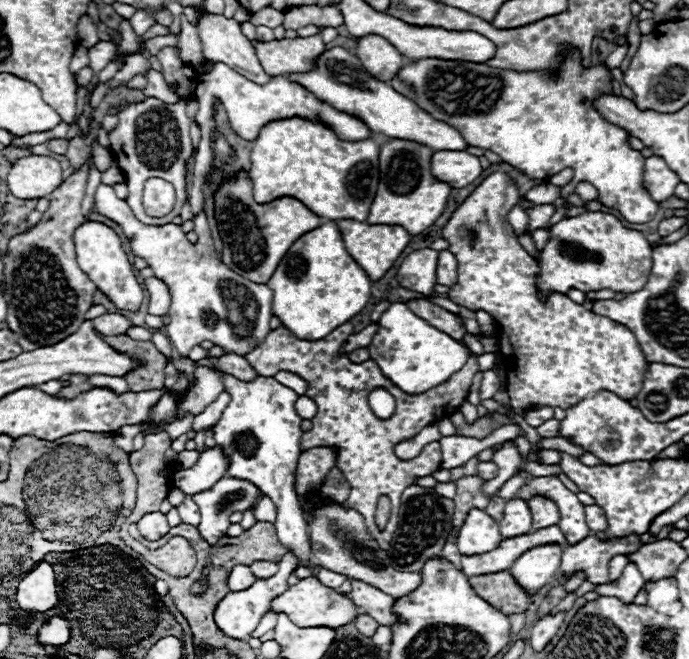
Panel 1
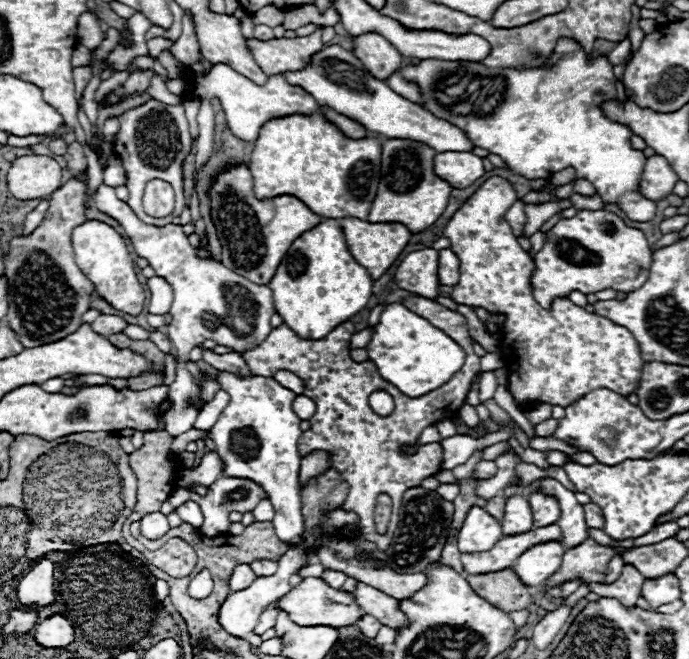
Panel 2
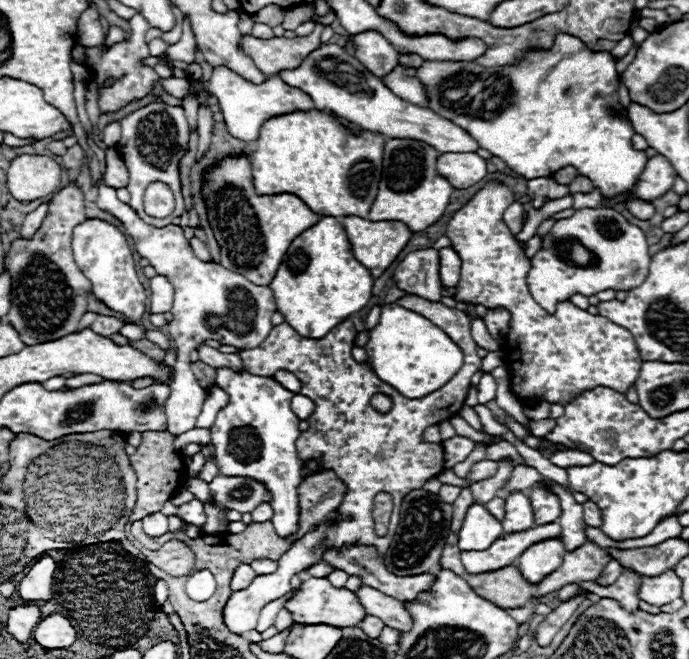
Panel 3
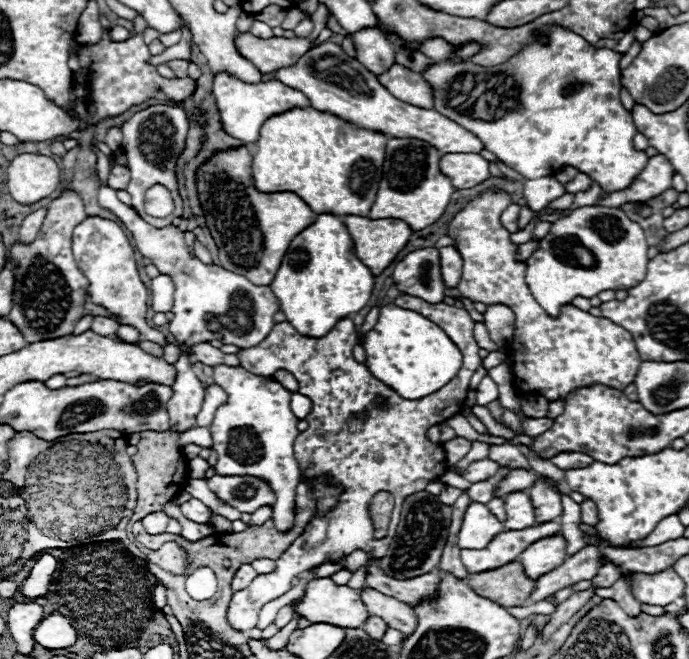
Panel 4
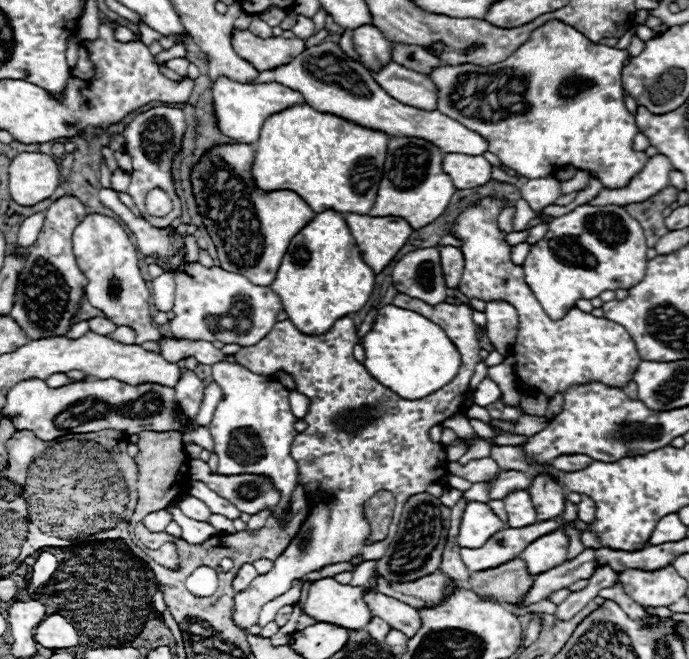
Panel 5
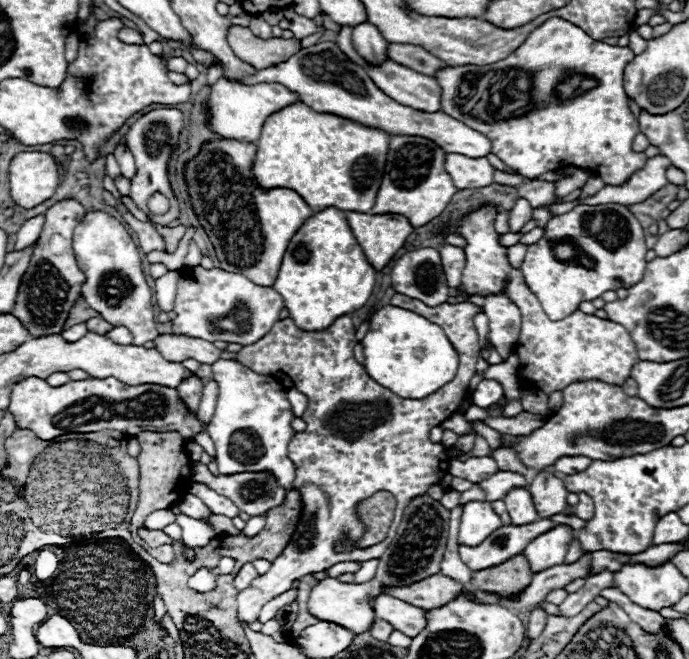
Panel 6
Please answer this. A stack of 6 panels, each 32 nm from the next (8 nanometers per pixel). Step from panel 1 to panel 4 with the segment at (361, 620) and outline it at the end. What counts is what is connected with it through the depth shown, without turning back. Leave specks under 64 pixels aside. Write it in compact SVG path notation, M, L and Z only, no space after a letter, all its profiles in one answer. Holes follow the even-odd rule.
M370 616L366 622L364 622L364 632L370 636L370 638L374 638L374 640L380 640L382 636L384 636L384 630L388 628L380 618L376 618L376 616Z

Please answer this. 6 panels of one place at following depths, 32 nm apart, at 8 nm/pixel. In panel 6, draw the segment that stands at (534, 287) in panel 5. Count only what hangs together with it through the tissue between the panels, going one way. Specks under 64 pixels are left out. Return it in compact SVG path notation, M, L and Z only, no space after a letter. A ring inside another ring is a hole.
M580 204L562 216L554 216L546 224L546 234L528 246L520 270L544 312L552 320L562 320L574 312L582 300L594 300L606 290L630 288L642 280L646 250L644 230L626 206L592 208Z

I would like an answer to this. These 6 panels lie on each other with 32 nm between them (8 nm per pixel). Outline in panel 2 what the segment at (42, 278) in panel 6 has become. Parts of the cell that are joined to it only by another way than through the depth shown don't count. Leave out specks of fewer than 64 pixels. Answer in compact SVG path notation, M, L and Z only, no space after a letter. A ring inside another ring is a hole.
M80 176L70 178L48 196L50 208L40 226L28 236L16 236L10 240L10 248L4 256L4 276L8 280L6 320L24 348L52 344L74 334L82 324L82 314L90 308L94 284L78 268L72 246L74 228L86 222L82 206L86 196L84 190L86 184Z

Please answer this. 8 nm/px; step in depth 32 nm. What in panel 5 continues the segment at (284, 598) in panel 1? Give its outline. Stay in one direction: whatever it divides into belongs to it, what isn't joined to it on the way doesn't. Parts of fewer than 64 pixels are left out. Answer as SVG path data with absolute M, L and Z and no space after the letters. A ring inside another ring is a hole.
M322 578L310 584L304 612L316 622L336 624L348 630L364 630L372 614L362 600L368 588L338 584L334 578Z

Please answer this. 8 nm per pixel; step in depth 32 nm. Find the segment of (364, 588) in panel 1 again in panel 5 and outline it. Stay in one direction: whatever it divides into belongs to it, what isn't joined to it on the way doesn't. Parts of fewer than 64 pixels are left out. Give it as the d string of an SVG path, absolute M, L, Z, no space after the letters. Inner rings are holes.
M366 592L364 594L366 604L372 612L372 616L382 618L384 622L390 624L390 628L396 628L404 632L408 638L412 638L420 626L420 616L418 610L396 600L390 596L384 596L380 592Z

